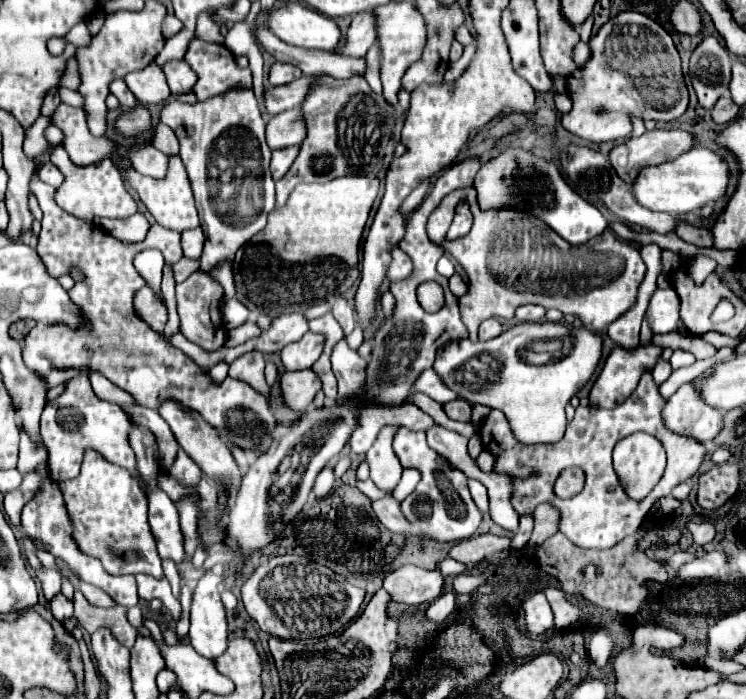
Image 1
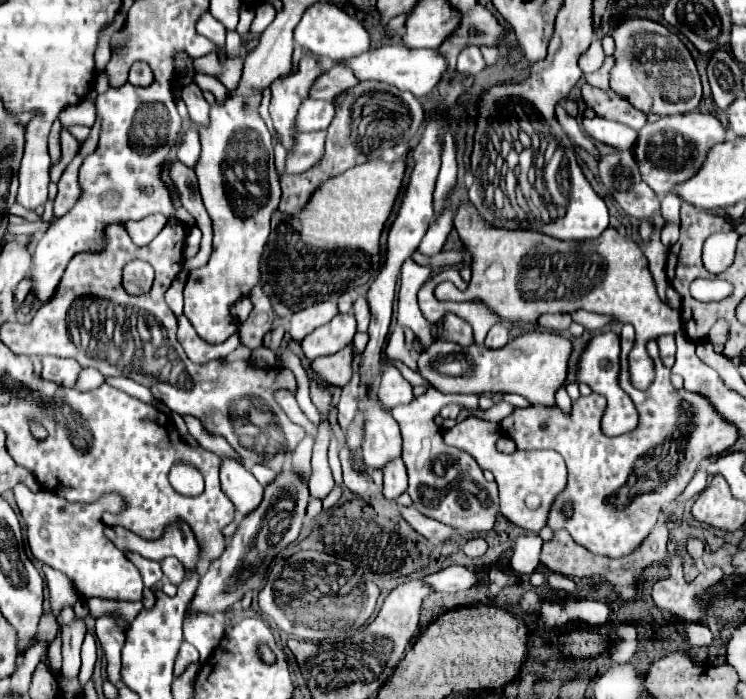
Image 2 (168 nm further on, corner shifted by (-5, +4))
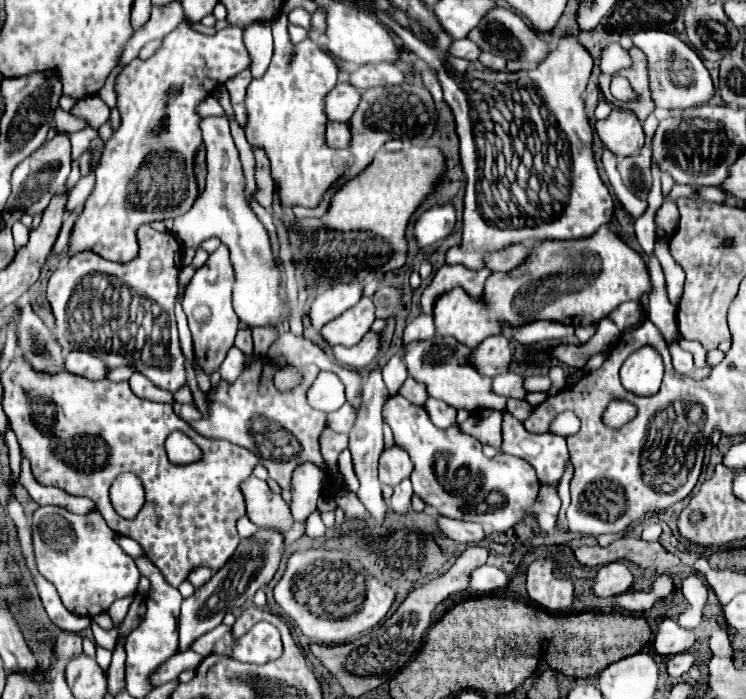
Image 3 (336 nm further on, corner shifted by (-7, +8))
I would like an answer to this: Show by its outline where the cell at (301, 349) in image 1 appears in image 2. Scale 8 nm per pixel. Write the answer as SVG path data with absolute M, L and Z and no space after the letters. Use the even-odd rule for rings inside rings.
M338 314L328 324L310 332L302 340L302 350L310 360L314 360L318 356L326 356L342 350L352 342L354 334L356 334L354 314Z

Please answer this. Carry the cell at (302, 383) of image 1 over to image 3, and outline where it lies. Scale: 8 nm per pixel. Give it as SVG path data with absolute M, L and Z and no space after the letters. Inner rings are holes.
M368 332L356 346L352 348L344 348L344 346L334 346L332 354L336 358L336 362L344 364L344 366L352 366L356 370L368 366L376 354L380 350L380 338L374 332Z

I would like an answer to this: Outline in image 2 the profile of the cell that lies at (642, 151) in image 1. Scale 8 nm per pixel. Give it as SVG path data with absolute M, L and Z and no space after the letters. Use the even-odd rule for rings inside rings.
M686 114L686 116L662 116L654 124L646 124L638 132L634 154L640 166L642 180L664 198L676 184L690 180L704 164L708 150L726 140L726 126L712 114Z

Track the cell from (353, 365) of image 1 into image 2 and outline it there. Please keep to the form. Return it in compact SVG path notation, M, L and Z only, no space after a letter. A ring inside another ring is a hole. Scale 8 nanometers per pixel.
M362 396L360 412L366 416L366 436L362 444L362 458L368 470L382 470L390 460L402 456L402 438L396 420L376 400Z

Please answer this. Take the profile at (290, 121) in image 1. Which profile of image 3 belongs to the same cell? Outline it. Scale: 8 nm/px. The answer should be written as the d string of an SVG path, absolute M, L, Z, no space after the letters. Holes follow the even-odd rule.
M338 82L336 88L324 98L324 112L330 122L346 122L354 114L358 100L360 92L354 86Z

